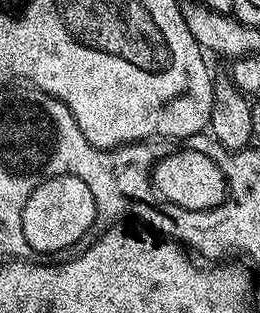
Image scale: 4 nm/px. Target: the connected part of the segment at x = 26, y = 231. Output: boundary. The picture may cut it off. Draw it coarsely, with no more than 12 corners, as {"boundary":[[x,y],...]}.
{"boundary":[[73,175],[39,181],[21,230],[32,253],[81,239],[97,203]]}

